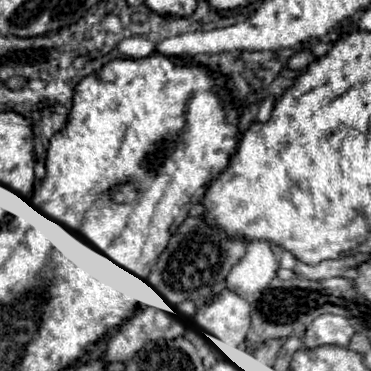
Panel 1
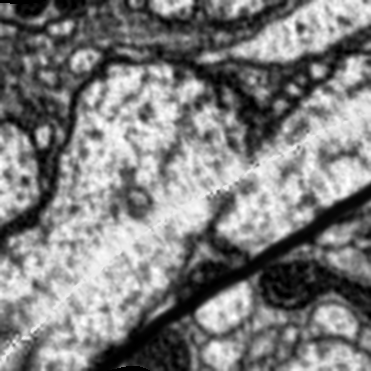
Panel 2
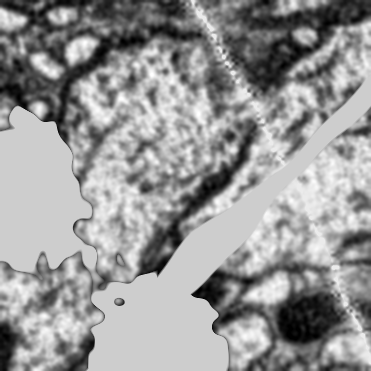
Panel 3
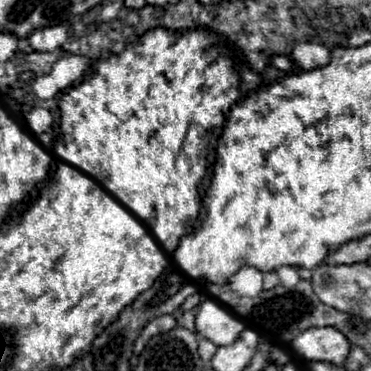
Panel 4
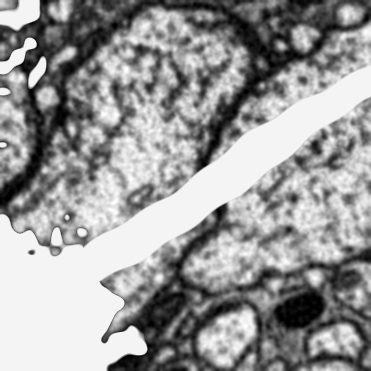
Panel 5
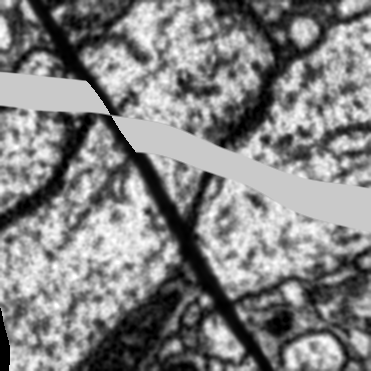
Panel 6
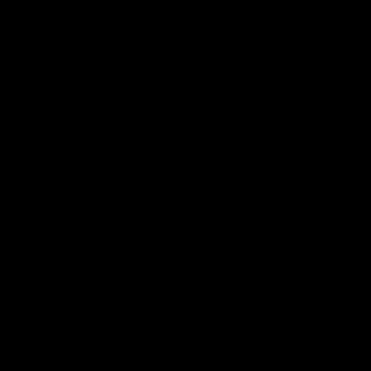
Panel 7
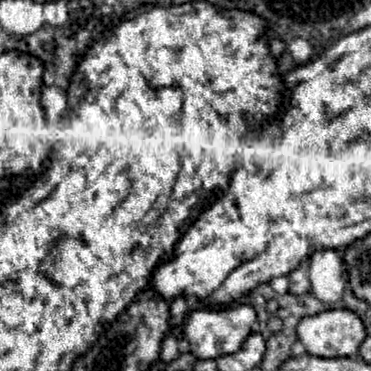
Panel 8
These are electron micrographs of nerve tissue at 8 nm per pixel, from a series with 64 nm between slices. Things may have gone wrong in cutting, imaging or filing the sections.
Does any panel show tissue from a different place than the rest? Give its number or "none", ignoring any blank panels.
none

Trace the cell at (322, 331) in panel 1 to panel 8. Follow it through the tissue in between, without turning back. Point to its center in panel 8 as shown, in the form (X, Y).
(333, 333)

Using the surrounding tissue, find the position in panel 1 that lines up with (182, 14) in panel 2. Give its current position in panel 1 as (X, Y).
(184, 1)

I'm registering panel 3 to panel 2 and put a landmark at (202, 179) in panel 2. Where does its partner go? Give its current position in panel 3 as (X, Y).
(199, 165)

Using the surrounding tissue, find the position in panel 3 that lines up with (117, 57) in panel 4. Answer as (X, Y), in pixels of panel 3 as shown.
(124, 43)

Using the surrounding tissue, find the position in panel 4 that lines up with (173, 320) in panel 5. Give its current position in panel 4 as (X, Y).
(175, 295)

